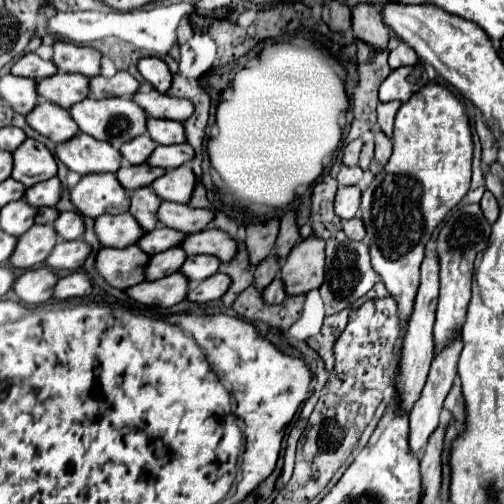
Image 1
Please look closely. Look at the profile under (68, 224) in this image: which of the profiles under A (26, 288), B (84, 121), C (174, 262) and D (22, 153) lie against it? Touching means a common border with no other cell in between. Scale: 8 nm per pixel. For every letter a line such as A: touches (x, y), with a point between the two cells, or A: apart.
A: apart
B: apart
C: apart
D: apart

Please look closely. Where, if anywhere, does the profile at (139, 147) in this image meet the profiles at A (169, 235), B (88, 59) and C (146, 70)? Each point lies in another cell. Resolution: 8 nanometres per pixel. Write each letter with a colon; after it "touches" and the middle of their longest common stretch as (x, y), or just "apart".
A: apart
B: apart
C: apart

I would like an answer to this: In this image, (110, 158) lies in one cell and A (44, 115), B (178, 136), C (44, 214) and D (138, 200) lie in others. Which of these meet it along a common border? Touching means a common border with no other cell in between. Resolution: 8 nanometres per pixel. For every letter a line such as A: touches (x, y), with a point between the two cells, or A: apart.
A: touches (68, 139)
B: apart
C: apart
D: apart

